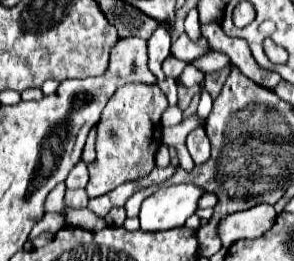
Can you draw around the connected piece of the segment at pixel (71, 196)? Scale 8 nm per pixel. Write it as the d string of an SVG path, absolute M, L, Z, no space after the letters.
M66 189L64 205L68 209L80 209L80 207L86 207L86 203L88 203L88 195L84 189Z

